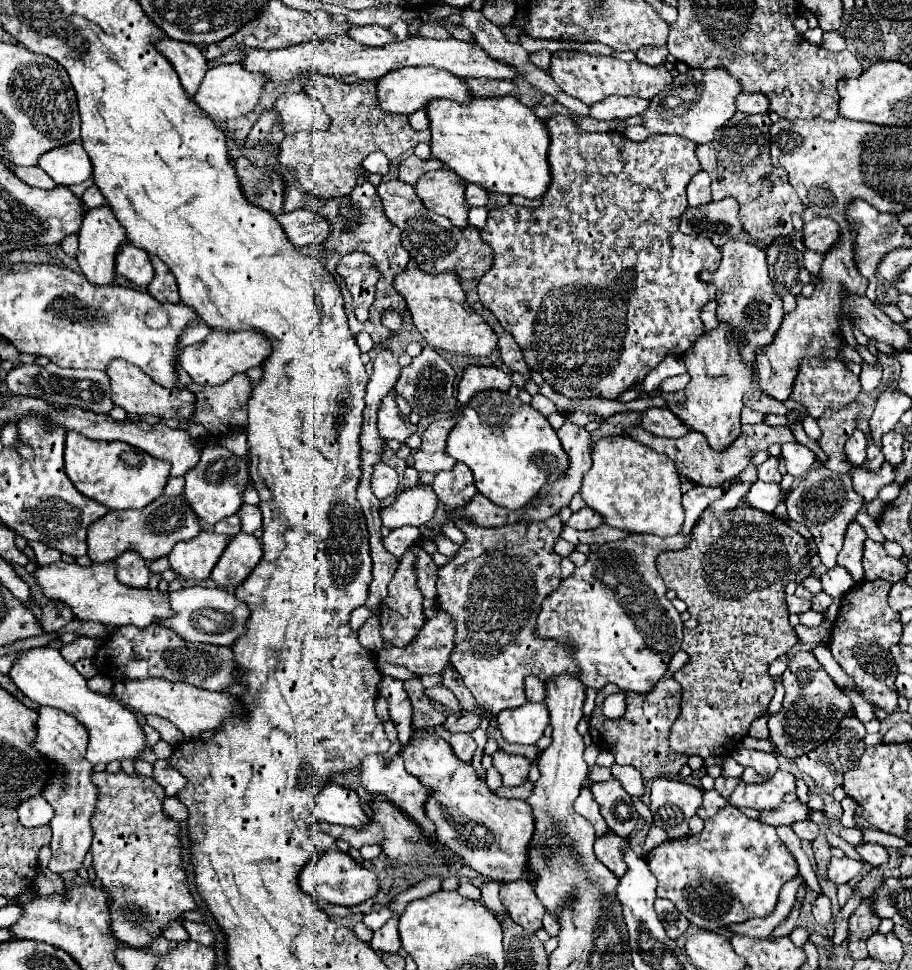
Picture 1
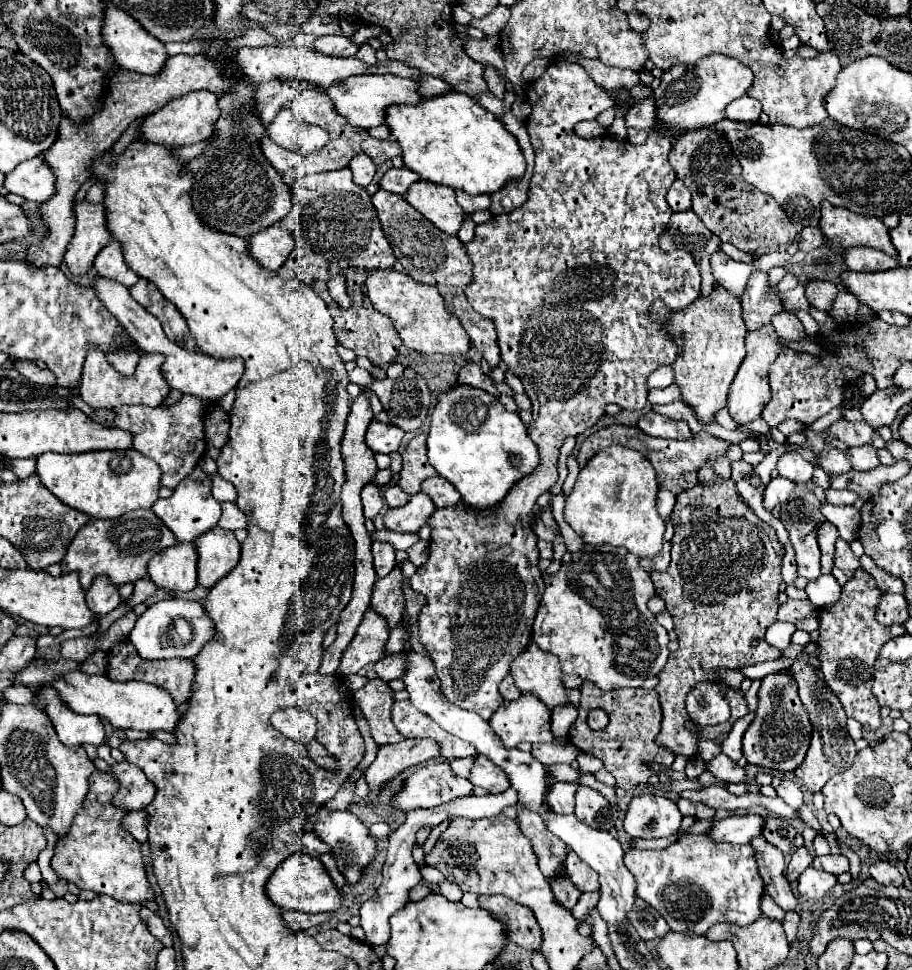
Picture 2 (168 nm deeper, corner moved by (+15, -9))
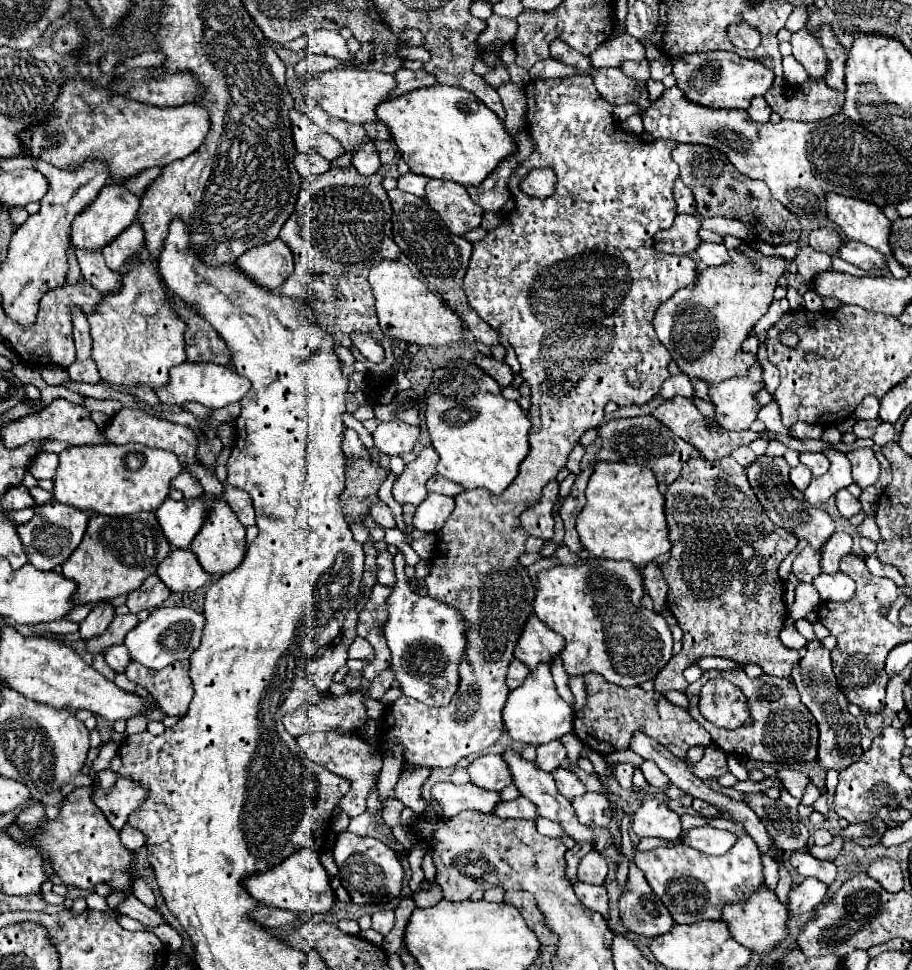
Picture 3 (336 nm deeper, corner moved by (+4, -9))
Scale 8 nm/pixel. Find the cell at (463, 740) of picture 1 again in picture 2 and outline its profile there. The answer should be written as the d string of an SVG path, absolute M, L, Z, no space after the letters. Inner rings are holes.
M445 759L437 763L429 761L405 779L403 787L391 797L391 807L403 813L413 809L433 809L453 801L455 797L465 797L471 793L471 781L455 775Z

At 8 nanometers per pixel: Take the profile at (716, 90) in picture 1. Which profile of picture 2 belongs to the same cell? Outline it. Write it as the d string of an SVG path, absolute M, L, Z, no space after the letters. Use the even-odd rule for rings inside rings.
M713 55L697 61L697 65L675 65L663 73L661 85L655 89L657 105L657 129L655 133L677 141L683 133L699 127L711 127L725 119L725 107L747 93L753 83L753 73L741 61L725 55Z

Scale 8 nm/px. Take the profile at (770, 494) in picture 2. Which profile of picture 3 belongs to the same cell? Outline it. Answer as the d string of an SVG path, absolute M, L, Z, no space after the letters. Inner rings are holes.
M796 465L794 469L790 469L790 481L800 491L804 491L808 487L810 479L812 479L812 473L810 473L810 469L806 465Z

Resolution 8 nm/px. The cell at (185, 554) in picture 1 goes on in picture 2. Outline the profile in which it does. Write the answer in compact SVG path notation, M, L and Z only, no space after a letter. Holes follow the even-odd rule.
M177 543L163 549L149 561L149 577L169 591L191 591L197 585L197 547Z

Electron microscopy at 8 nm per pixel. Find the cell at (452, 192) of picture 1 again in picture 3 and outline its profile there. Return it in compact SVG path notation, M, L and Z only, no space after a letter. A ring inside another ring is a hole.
M430 179L426 185L426 199L432 209L446 221L448 229L456 235L464 235L480 227L484 209L476 205L470 197L466 187L454 181Z

